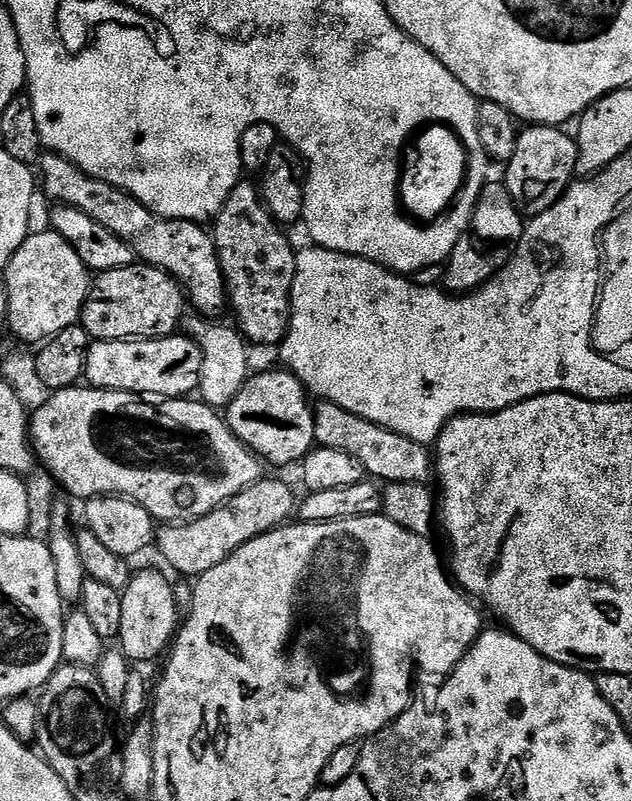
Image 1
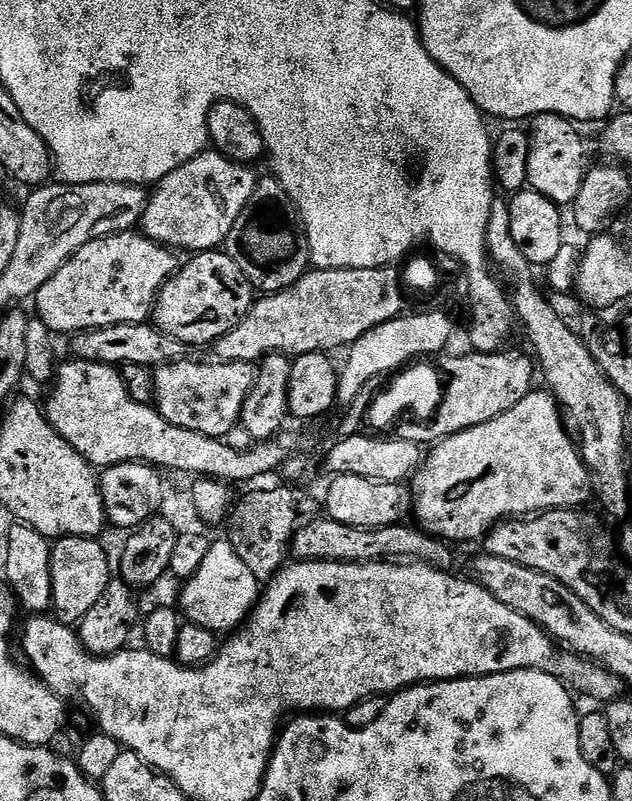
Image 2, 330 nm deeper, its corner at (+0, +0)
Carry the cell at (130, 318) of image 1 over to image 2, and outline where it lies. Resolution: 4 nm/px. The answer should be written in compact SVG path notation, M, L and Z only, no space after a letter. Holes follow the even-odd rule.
M227 251L198 252L189 260L192 261L185 268L183 265L171 280L165 282L157 296L154 323L170 334L170 338L183 344L212 346L246 318L254 303L254 289L250 278L242 274L242 266L238 266Z

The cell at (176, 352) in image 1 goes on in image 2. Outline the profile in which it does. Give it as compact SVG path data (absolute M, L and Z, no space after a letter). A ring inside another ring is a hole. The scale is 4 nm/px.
M185 358L155 369L155 407L160 416L174 426L182 426L198 434L225 438L240 424L246 398L256 385L257 365L243 364L237 360L229 364L199 364L192 359Z

